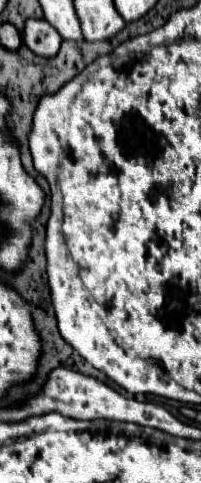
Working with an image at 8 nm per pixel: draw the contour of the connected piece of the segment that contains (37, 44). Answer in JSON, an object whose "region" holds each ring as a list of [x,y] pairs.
{"region":[[[30,19],[26,21],[26,29],[22,33],[22,41],[42,57],[54,57],[60,51],[62,37],[54,27],[44,19]]]}

